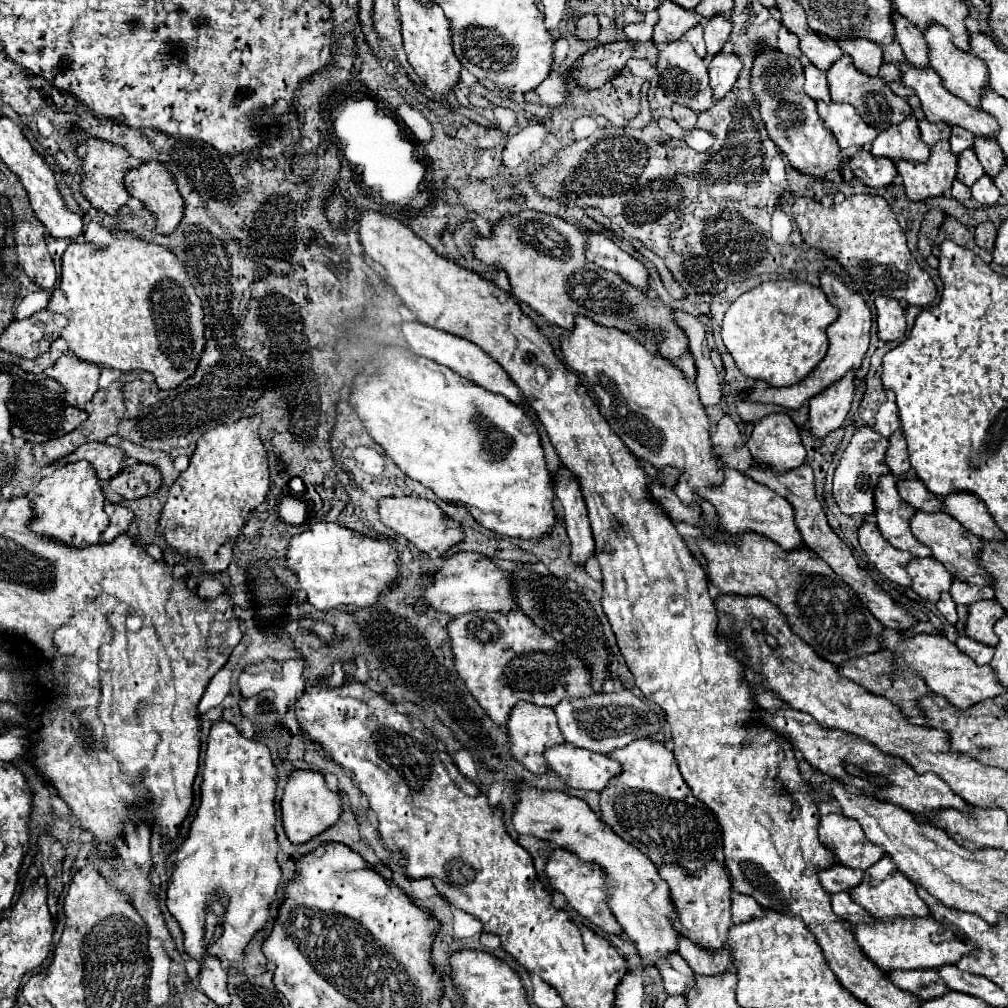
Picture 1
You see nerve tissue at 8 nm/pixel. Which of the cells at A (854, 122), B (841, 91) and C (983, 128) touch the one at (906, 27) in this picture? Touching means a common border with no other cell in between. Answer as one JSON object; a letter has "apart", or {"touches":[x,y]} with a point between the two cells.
{"A":"apart","B":"apart","C":{"touches":[917,67]}}

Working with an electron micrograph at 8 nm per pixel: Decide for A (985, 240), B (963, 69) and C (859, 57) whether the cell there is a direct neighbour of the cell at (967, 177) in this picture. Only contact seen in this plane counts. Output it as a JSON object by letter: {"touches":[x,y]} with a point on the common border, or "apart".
{"A":"apart","B":"apart","C":"apart"}

